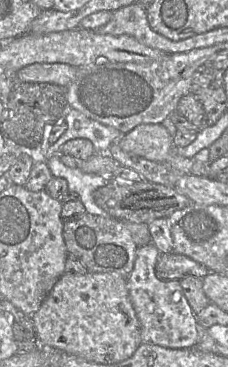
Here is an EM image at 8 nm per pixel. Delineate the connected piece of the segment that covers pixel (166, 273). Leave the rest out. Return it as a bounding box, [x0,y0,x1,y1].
[156,252,210,281]

